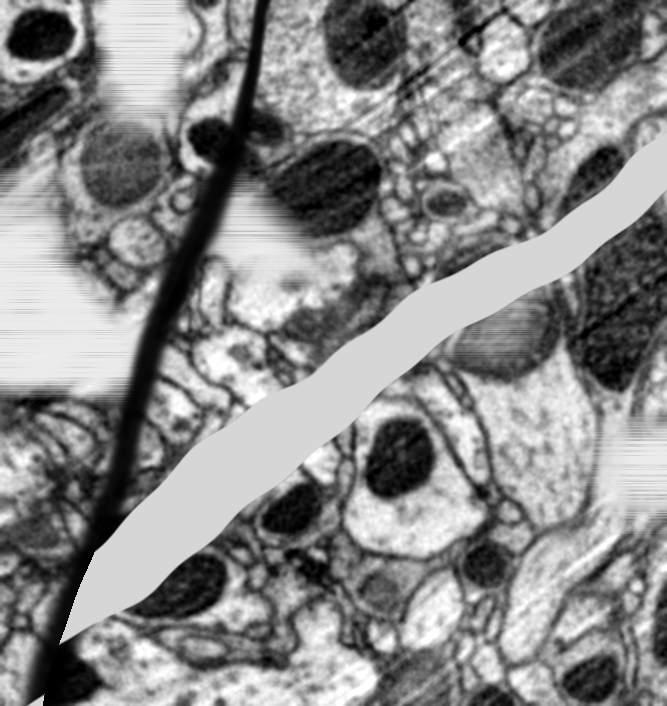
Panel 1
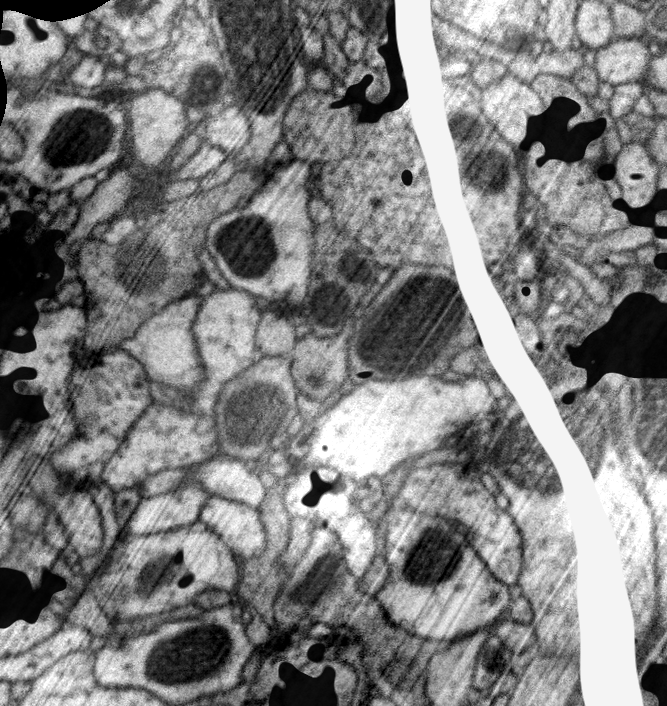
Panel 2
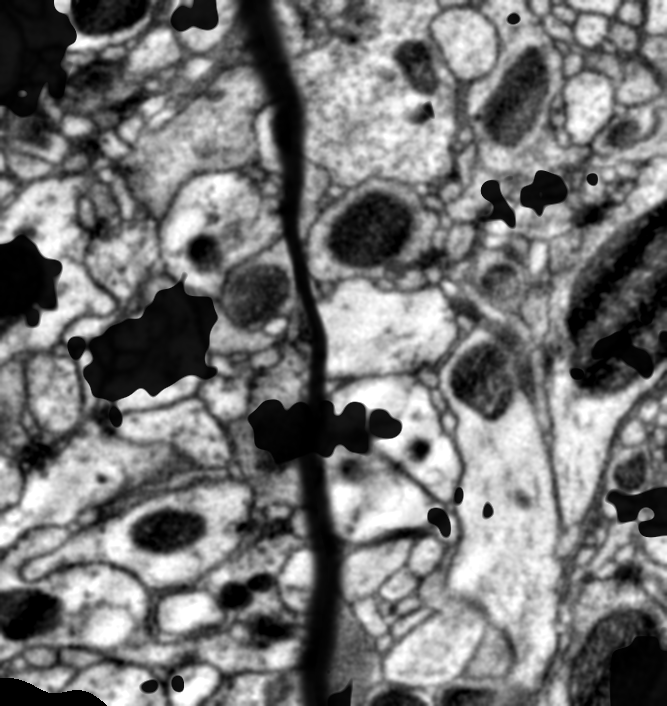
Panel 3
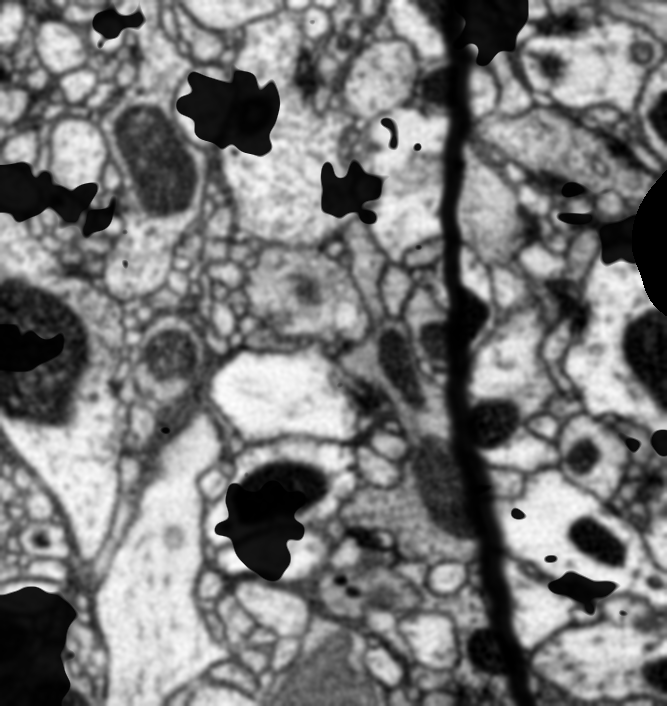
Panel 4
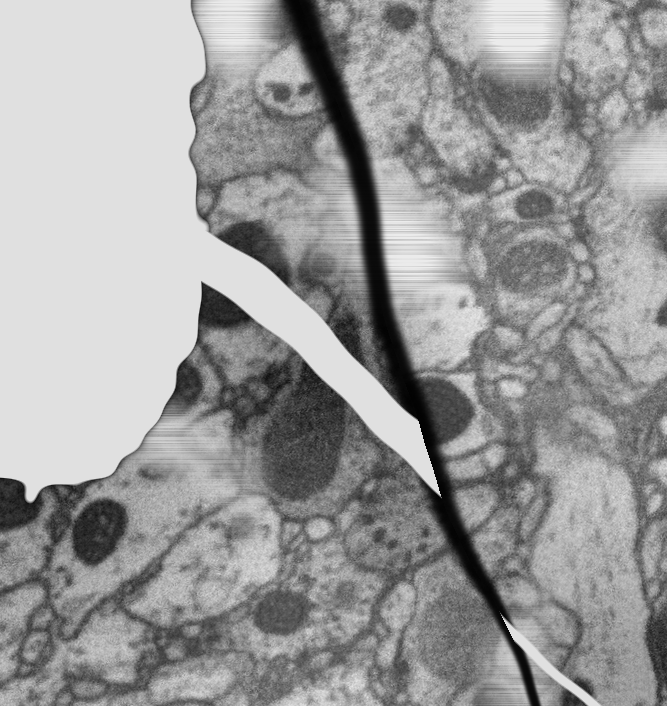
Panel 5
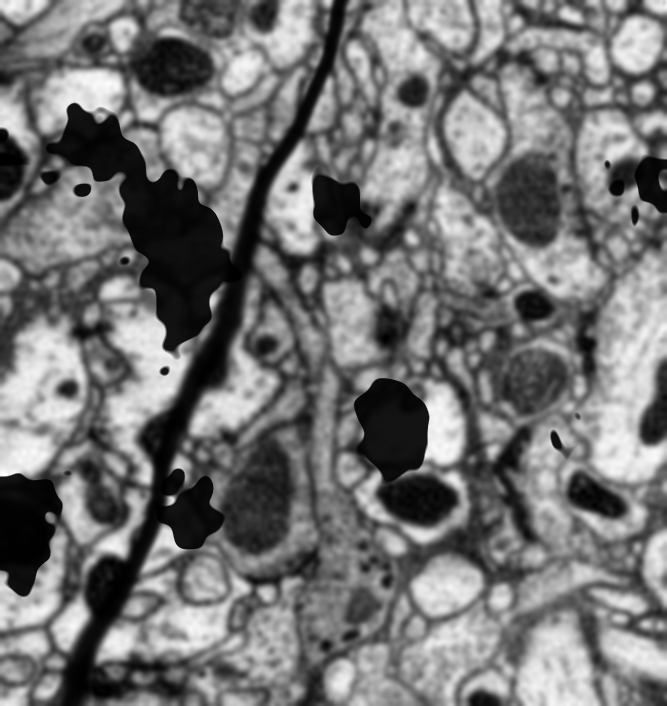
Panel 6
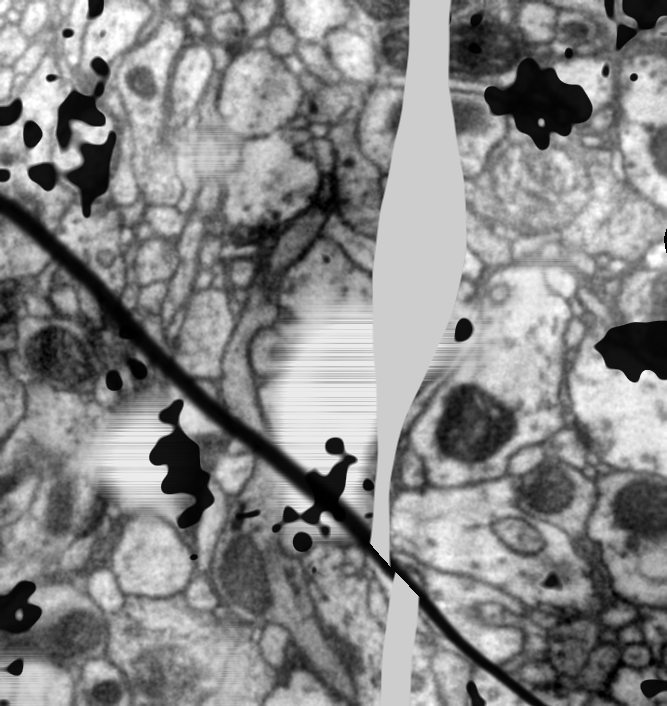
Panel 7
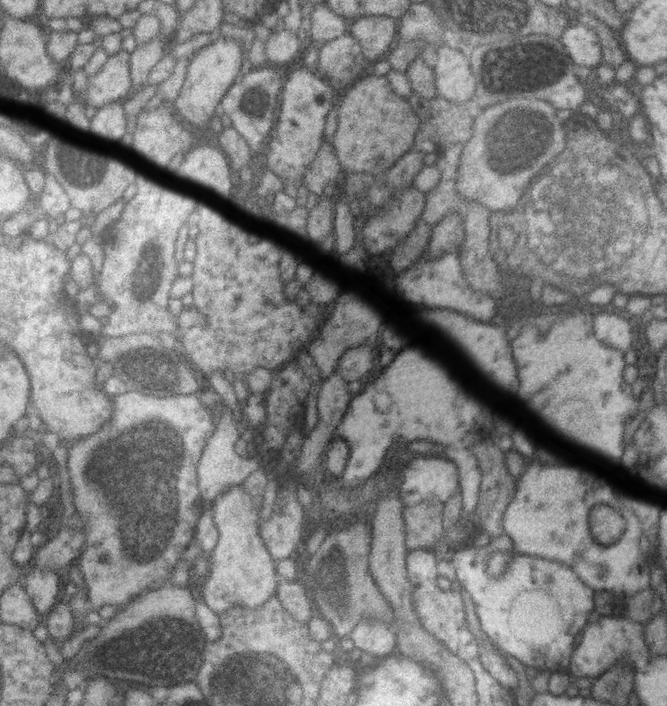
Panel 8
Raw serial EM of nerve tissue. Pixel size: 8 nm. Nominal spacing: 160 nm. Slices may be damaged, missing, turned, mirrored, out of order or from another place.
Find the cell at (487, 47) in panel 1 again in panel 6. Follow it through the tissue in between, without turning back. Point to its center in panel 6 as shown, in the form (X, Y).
(614, 167)

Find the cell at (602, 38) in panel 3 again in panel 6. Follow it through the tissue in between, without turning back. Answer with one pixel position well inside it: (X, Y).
(598, 69)

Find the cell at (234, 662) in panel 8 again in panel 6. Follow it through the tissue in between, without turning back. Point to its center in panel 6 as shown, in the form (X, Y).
(433, 667)

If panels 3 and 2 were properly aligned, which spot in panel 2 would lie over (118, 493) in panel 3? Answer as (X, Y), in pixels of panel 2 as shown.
(139, 618)

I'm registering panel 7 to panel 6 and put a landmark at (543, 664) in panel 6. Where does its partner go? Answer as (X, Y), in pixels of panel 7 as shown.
(59, 652)

